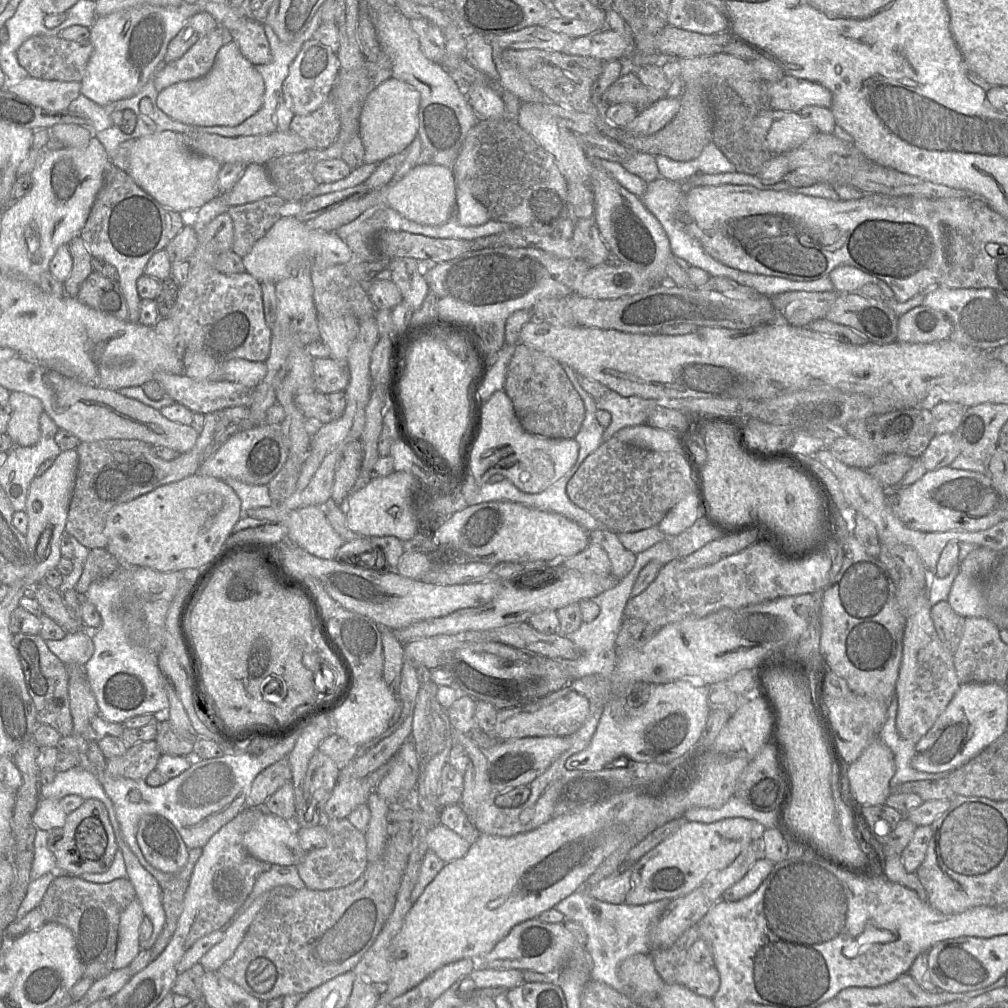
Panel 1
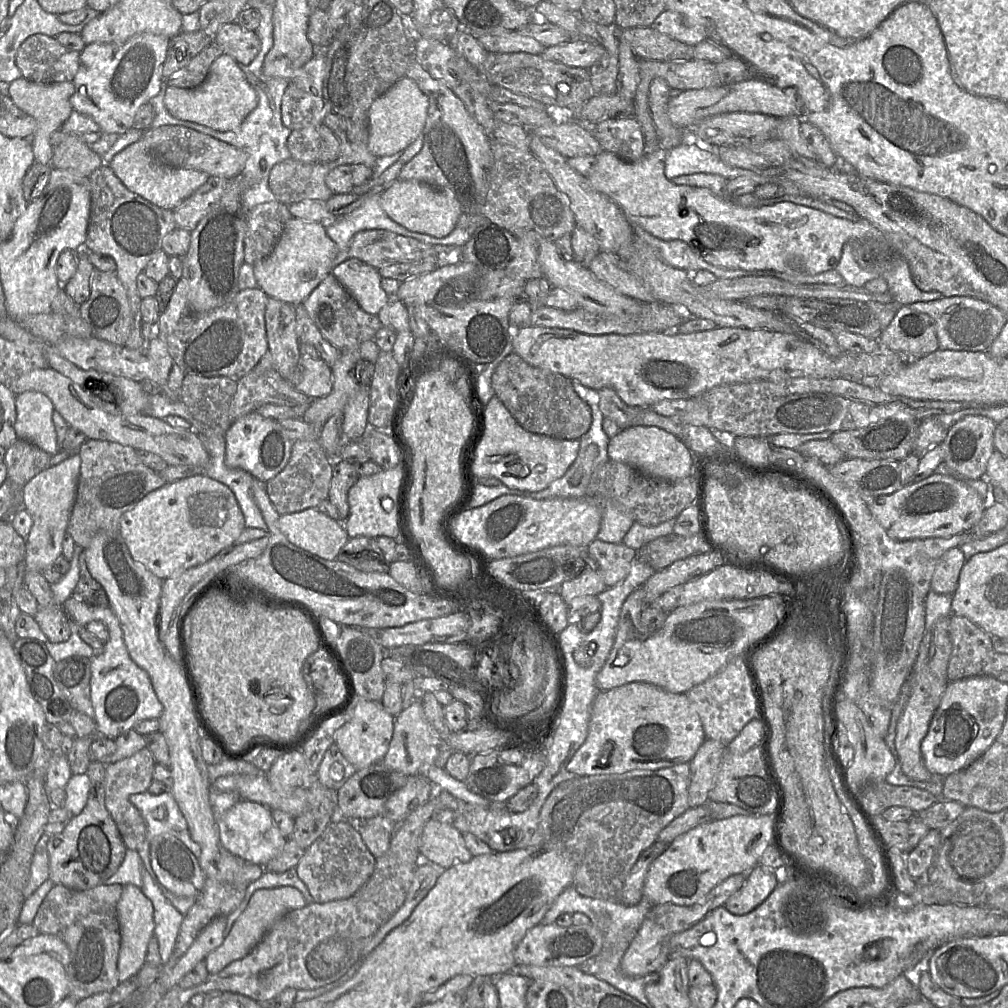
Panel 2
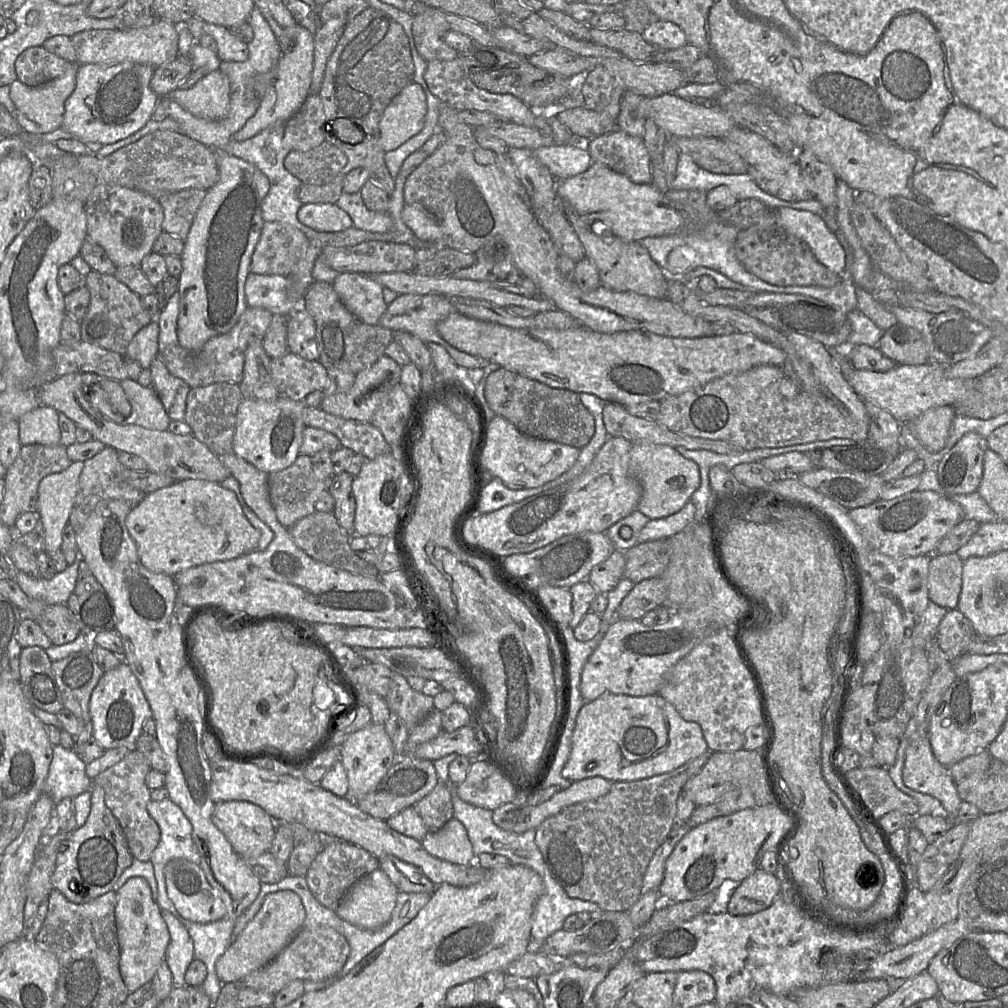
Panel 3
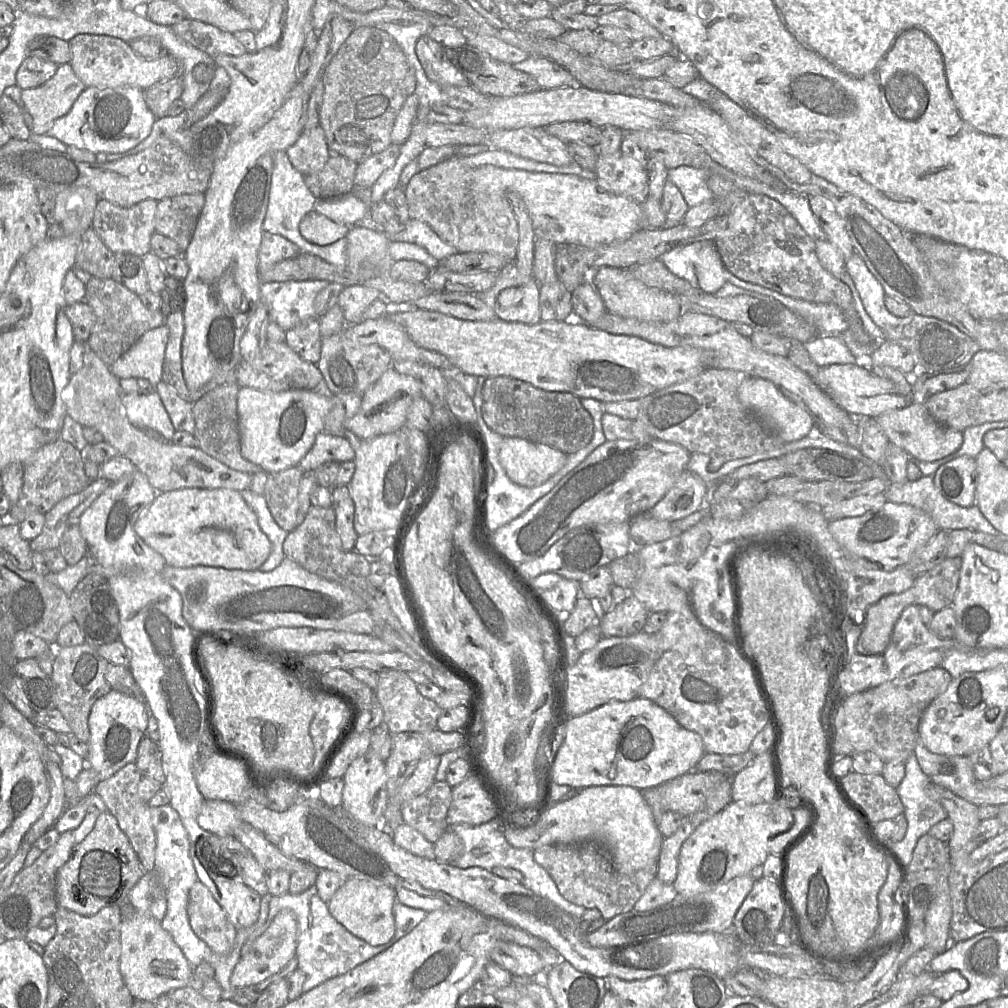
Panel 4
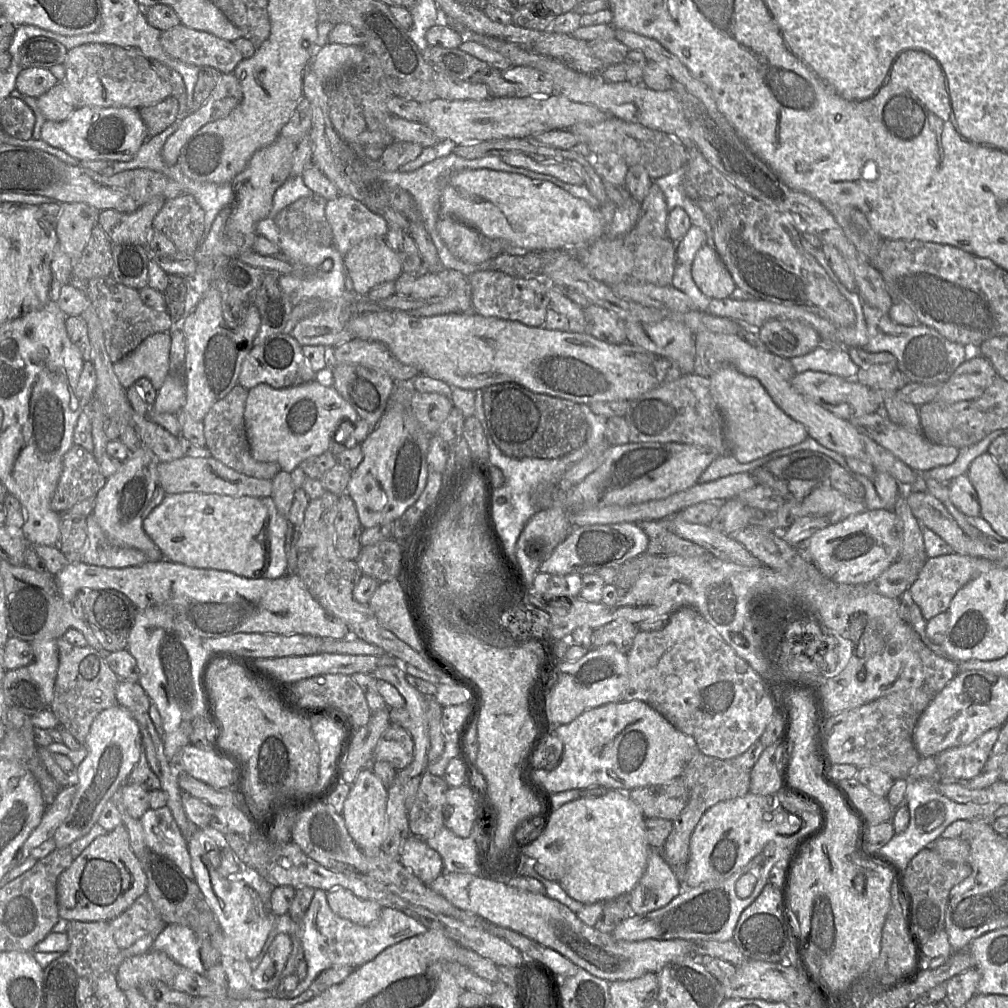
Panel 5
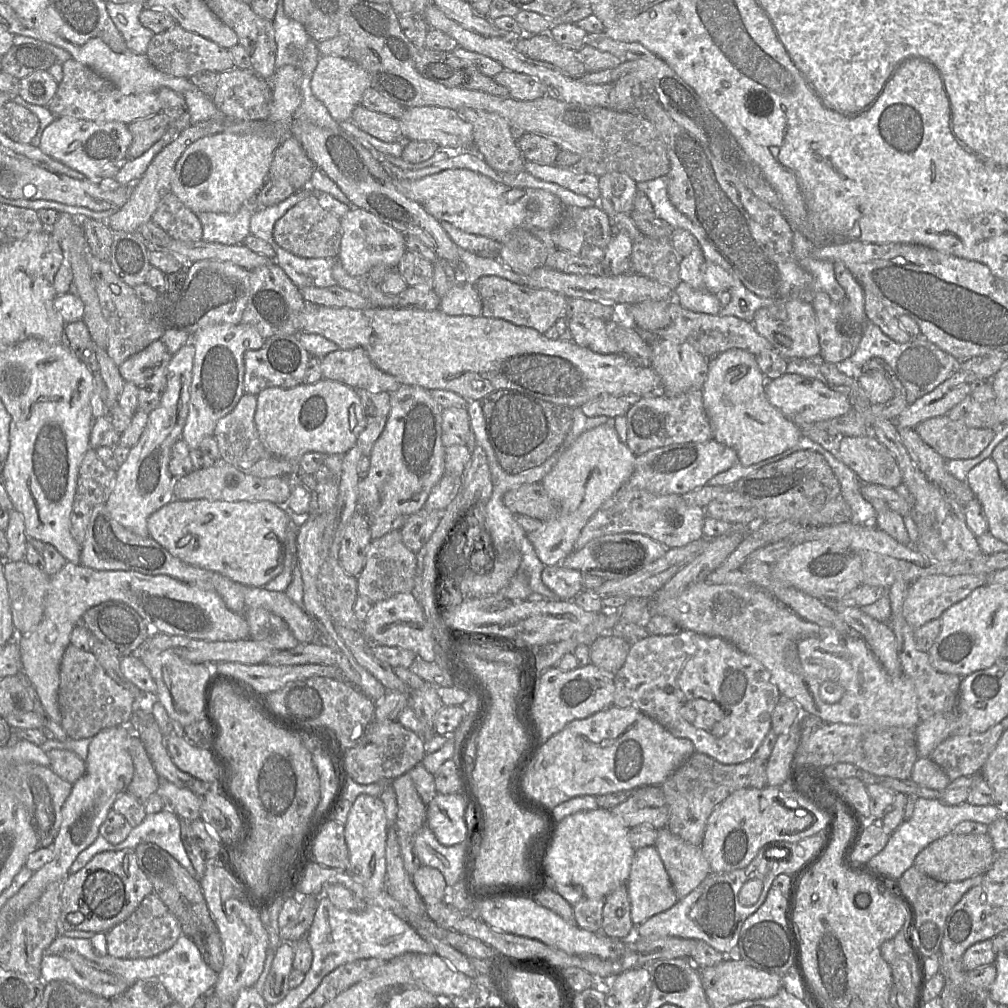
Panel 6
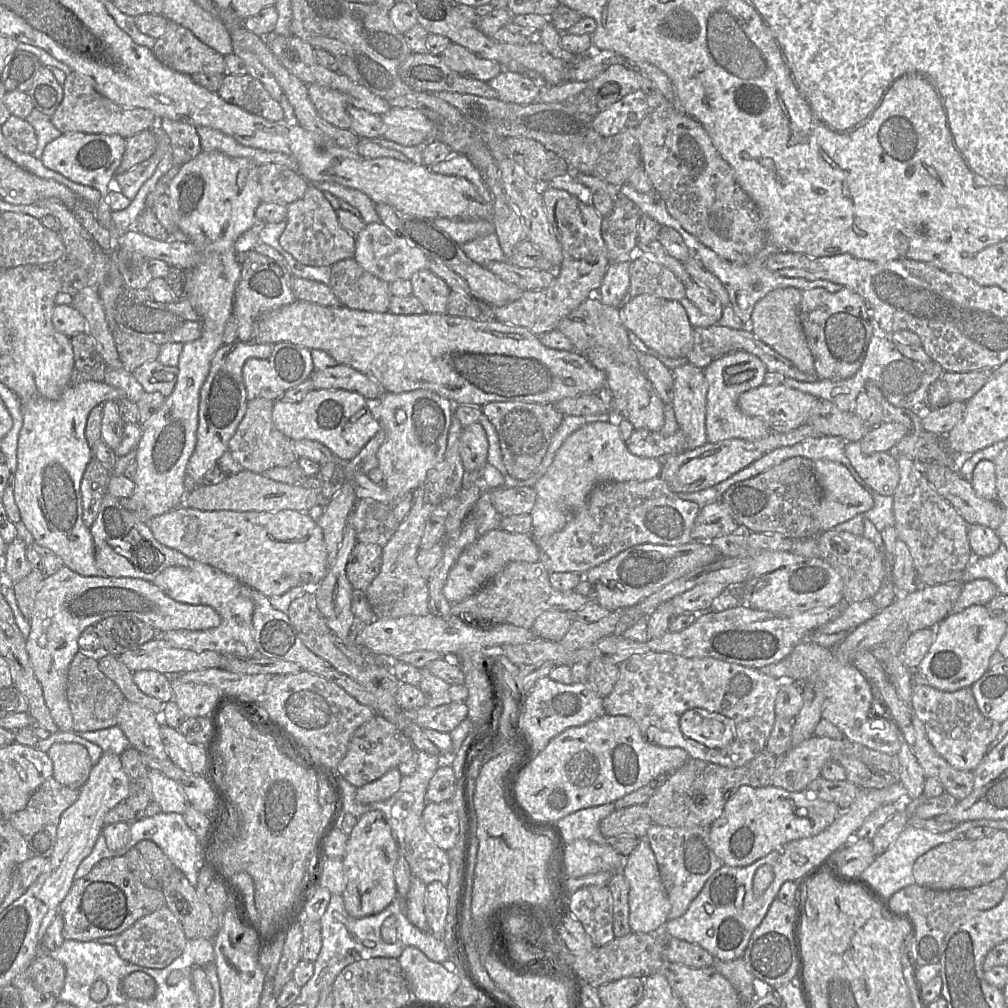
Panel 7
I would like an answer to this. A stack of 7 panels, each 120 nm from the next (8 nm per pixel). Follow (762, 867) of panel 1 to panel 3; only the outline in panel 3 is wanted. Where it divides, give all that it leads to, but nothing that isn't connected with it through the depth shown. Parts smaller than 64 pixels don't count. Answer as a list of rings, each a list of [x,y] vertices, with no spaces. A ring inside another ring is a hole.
[[[760,868],[741,881],[733,890],[726,910],[731,915],[749,915],[768,908],[780,893],[775,873]]]

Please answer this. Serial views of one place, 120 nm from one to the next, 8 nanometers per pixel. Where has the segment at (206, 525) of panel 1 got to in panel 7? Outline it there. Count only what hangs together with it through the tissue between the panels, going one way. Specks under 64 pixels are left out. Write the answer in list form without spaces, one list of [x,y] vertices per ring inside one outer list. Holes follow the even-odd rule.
[[[178,506],[150,519],[148,526],[162,545],[210,565],[268,598],[296,586],[314,588],[328,573],[323,530],[307,512],[203,511]]]

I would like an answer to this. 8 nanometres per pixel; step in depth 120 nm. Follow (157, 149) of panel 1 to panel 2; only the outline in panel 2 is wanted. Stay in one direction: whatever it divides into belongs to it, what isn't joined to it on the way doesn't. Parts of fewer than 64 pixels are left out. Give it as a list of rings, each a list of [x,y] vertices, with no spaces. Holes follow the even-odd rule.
[[[142,138],[120,151],[111,160],[109,166],[130,191],[168,210],[174,210],[210,177],[199,170],[177,168],[163,163],[146,148]]]

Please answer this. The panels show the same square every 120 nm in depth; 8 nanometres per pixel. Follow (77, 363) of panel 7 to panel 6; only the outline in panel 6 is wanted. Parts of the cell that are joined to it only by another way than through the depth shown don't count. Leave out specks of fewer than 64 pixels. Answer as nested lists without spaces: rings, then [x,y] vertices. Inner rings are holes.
[[[83,320],[65,324],[64,342],[92,373],[99,373],[97,345]]]

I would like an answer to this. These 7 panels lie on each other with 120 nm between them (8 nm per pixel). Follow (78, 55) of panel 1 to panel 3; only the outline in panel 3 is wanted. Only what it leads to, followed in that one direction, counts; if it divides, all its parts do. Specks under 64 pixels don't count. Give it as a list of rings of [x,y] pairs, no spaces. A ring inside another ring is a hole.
[[[41,45],[24,50],[16,59],[15,70],[20,82],[38,87],[61,76],[70,64]]]

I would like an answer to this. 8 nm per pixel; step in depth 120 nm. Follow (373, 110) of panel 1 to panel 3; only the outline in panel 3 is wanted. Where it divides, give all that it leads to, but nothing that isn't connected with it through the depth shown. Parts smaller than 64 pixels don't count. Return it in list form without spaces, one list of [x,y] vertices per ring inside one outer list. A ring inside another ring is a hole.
[[[412,81],[386,107],[380,120],[380,142],[385,152],[394,150],[417,134],[427,113],[422,86]]]

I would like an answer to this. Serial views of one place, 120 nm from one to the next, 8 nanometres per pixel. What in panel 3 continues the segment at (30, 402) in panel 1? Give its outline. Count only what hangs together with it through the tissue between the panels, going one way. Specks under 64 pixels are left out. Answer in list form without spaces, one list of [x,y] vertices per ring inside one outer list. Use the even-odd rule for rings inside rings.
[[[40,404],[22,415],[18,419],[18,426],[21,445],[57,446],[60,444],[58,412],[53,407]]]

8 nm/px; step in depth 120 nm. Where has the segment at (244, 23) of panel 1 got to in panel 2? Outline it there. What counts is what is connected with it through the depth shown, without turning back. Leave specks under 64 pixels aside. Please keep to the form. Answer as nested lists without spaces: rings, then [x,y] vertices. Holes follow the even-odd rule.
[[[235,22],[222,25],[214,38],[221,52],[231,56],[238,64],[248,65],[260,50],[260,40],[255,31],[249,31]]]

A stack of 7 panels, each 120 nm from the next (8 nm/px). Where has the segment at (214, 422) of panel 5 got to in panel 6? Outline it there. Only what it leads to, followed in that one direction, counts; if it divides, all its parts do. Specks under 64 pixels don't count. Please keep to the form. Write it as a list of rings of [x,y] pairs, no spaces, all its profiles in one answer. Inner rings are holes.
[[[244,393],[235,408],[219,419],[213,433],[221,460],[230,464],[247,475],[259,478],[293,476],[293,465],[286,459],[272,454],[259,438],[254,415],[257,407],[257,397]]]

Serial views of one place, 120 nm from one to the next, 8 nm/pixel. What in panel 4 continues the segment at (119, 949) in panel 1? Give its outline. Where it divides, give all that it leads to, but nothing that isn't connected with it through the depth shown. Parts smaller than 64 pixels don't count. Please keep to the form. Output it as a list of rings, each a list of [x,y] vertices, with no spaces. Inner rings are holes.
[[[127,899],[122,906],[120,973],[129,992],[138,1001],[156,1001],[158,997],[190,986],[194,967],[188,962],[161,922],[141,914]]]

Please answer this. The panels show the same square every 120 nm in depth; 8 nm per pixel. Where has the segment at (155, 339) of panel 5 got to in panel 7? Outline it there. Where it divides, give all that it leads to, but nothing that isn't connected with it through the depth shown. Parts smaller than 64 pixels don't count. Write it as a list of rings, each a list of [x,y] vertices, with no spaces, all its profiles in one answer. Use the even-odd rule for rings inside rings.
[[[155,359],[143,363],[132,374],[146,393],[160,392],[167,398],[175,387],[178,368],[165,366]]]

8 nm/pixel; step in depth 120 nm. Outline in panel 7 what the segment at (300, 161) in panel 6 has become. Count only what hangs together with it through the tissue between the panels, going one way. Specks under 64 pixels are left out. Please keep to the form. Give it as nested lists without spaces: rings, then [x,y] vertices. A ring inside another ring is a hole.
[[[277,163],[258,166],[261,202],[289,205],[301,199],[310,183],[297,170]]]

